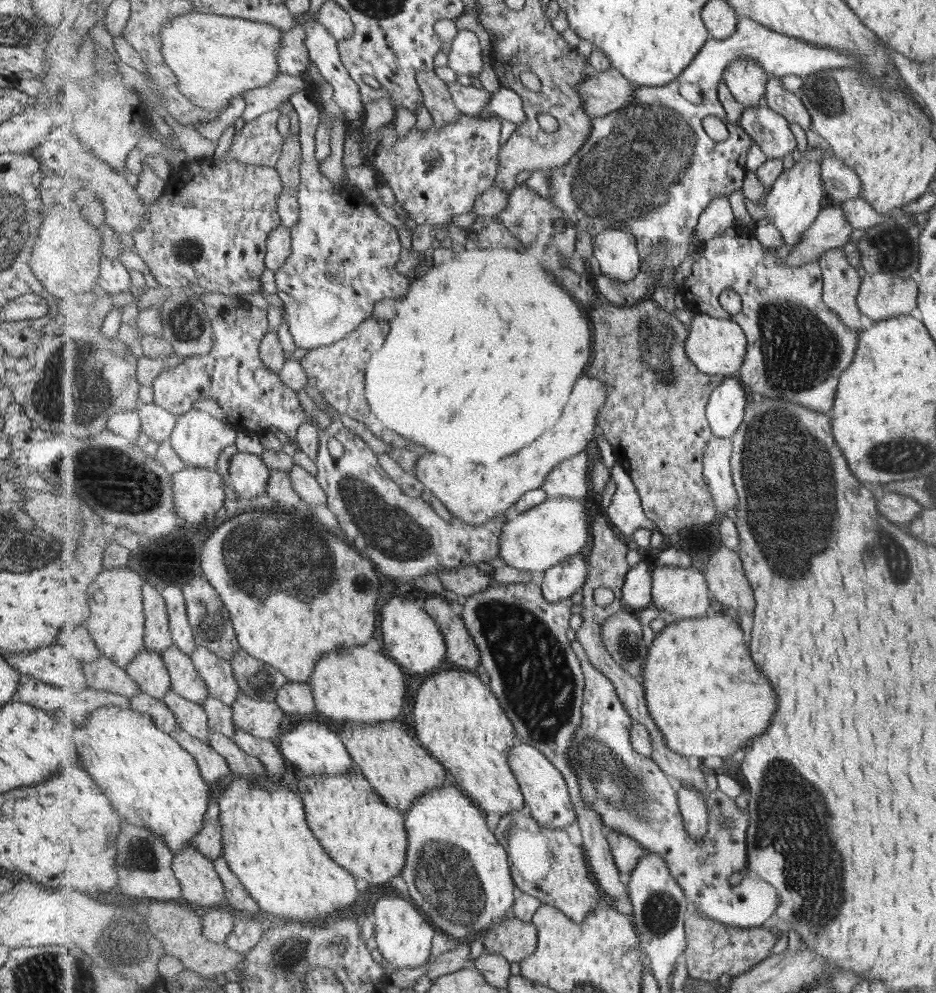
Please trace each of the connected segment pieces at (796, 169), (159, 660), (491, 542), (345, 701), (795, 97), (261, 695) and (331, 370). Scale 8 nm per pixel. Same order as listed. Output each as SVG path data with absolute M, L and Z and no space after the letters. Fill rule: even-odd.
M815 146L804 150L804 153L798 153L798 161L790 169L785 169L777 182L768 191L765 199L764 207L760 207L757 203L753 203L750 199L744 199L742 205L745 206L747 213L754 222L762 217L771 220L773 225L781 232L784 244L799 244L803 234L809 230L817 216L821 214L823 206L823 198L825 198L825 188L822 177L822 160L826 150Z
M145 649L126 666L126 671L138 682L142 694L159 701L172 688L172 678L162 653Z
M335 420L321 433L321 448L315 464L318 468L316 478L328 495L328 507L337 514L342 532L349 540L353 540L353 546L375 562L380 572L387 577L409 581L410 578L427 574L437 575L440 568L497 564L501 558L503 527L515 514L514 510L505 516L491 519L491 522L485 522L483 526L471 526L455 516L452 522L447 522L423 498L405 494L399 484L380 466L379 454L371 450L371 446L367 446L367 438L360 438L359 434L355 434L355 430L351 430L351 426L347 426L347 422ZM335 439L338 439L344 448L341 458L335 458L335 454L331 454L331 442L335 442Z
M364 645L354 646L346 649L336 650L334 653L323 655L318 664L315 665L313 676L310 678L313 696L316 707L319 710L319 717L324 719L339 720L339 722L357 723L378 723L395 720L403 712L403 702L407 694L407 684L405 684L405 674L401 670L401 665L397 666L395 661L389 660L387 656L375 650L367 650Z
M770 75L764 103L771 110L782 114L790 123L797 123L804 131L813 126L812 114L805 108L800 93L785 90L777 75Z
M243 648L231 661L241 690L250 697L273 702L277 691L290 682L279 669L251 656Z
M369 317L363 321L353 333L348 334L345 338L331 344L322 346L318 349L313 349L307 353L301 364L307 371L309 377L309 385L318 388L339 413L344 413L350 418L362 422L371 432L388 443L390 446L407 449L411 448L417 451L417 443L408 441L405 437L397 434L381 422L380 418L372 411L372 406L369 404L368 396L366 395L366 372L367 365L372 359L373 352L380 350L385 344L388 334L390 333L390 322L380 321Z

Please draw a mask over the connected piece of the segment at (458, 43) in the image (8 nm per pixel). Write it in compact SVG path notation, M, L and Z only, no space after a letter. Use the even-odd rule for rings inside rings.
M469 30L459 31L451 43L444 49L448 57L448 65L458 75L481 74L483 70L483 46L477 38L477 34Z

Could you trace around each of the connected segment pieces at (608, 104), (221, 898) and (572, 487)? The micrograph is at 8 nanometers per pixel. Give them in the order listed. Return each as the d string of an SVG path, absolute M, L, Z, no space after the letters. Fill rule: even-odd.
M611 68L588 77L583 86L579 86L578 93L583 94L583 106L594 119L630 105L636 87L620 70Z
M192 842L187 843L180 853L174 855L173 867L176 877L182 885L183 897L189 903L197 905L201 911L228 904L224 882L216 871L214 859L204 855Z
M581 451L577 456L561 462L547 476L547 480L542 487L549 498L583 498L589 492L591 460L586 451Z

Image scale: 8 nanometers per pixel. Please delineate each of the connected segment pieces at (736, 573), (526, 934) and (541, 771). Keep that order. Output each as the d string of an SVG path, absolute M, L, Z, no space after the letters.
M721 546L709 560L706 568L706 579L709 586L709 592L711 596L724 607L734 608L737 610L737 614L746 612L749 616L754 616L754 610L756 607L756 598L751 588L751 582L749 582L746 570L740 557L740 551L734 552L727 546Z
M513 915L503 919L499 926L485 933L487 952L501 954L507 962L521 964L537 952L538 928Z
M522 742L515 744L510 750L509 757L511 770L514 770L526 799L526 810L534 815L535 820L550 829L563 829L573 824L577 814L572 803L570 786L565 775L551 762L551 759L548 759L538 747Z

